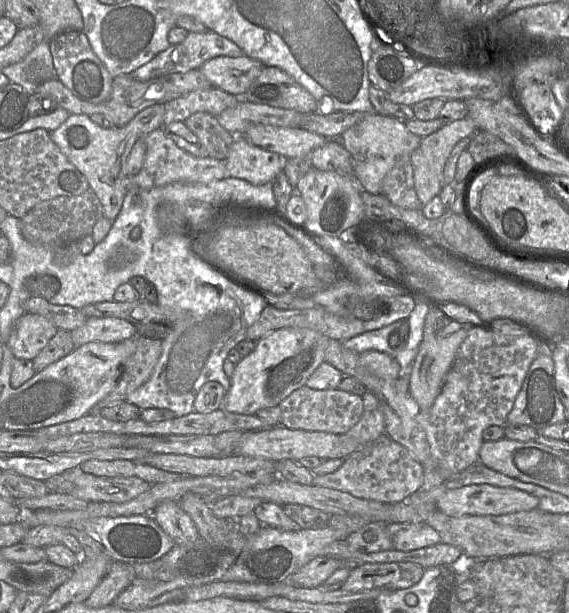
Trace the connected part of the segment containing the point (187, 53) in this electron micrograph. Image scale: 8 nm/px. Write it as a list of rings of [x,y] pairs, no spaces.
[[[214,31],[189,32],[183,42],[170,44],[167,49],[137,68],[131,75],[138,81],[148,81],[165,74],[200,68],[203,63],[218,56],[244,55],[238,45]]]

